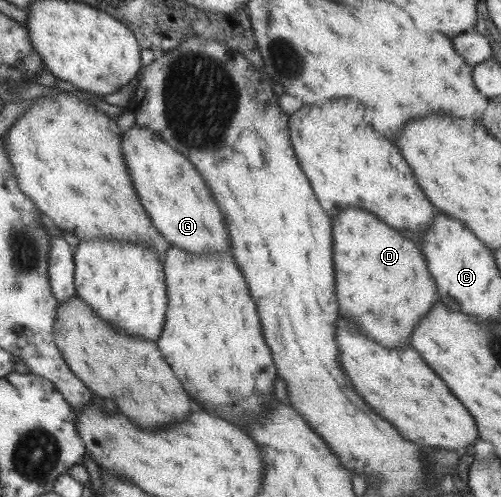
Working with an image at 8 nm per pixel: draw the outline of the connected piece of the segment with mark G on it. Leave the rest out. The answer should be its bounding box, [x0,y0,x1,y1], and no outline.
[121,127,229,255]

